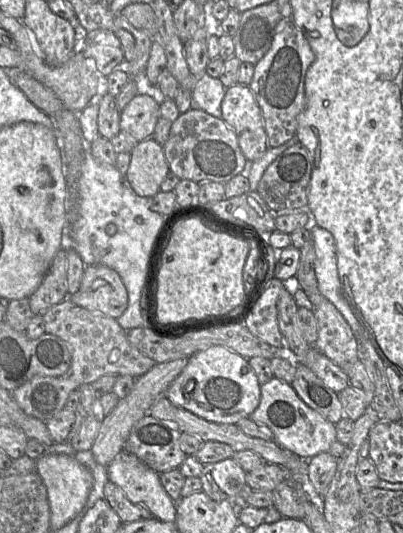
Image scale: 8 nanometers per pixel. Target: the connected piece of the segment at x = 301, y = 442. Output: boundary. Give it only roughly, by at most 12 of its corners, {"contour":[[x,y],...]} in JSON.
{"contour":[[290,384],[261,385],[248,417],[303,459],[330,450],[336,424]]}

